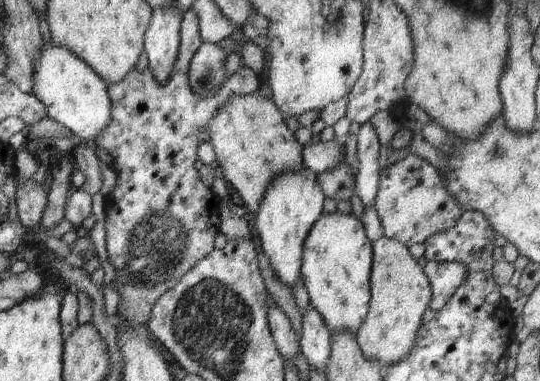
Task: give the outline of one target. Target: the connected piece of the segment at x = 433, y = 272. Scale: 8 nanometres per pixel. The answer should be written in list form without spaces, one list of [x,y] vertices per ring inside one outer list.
[[[427,261],[422,267],[429,283],[432,285],[432,298],[429,300],[429,311],[439,311],[447,300],[457,291],[460,283],[466,278],[465,265],[459,261]]]

